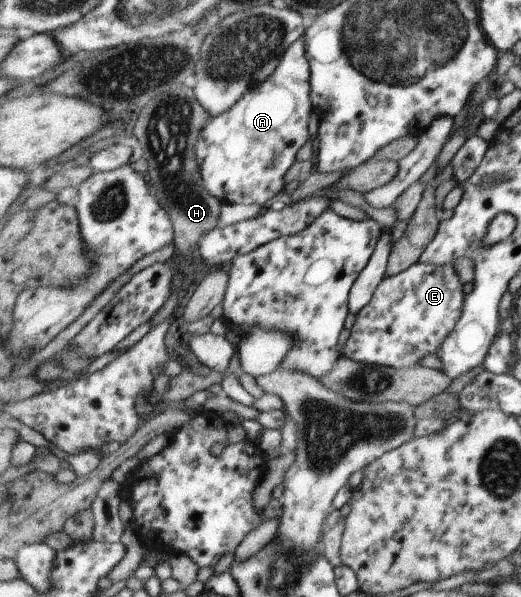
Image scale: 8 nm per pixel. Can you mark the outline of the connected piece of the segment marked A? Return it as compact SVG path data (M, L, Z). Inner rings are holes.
M300 38L285 52L277 70L264 83L248 91L230 110L210 118L195 143L202 184L210 194L222 203L261 204L265 208L282 195L284 174L296 162L300 148L311 140L308 132L314 112L311 76L312 68L305 40Z

